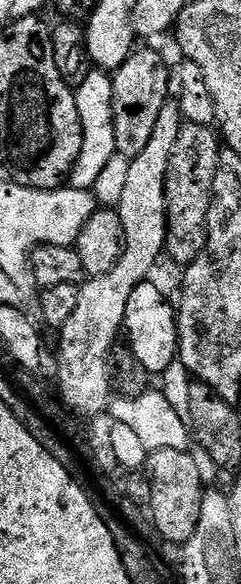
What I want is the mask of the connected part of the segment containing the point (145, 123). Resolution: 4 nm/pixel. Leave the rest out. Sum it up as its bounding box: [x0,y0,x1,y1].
[111,46,170,157]

